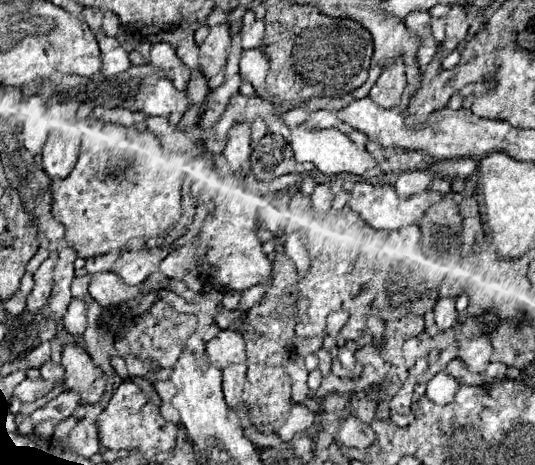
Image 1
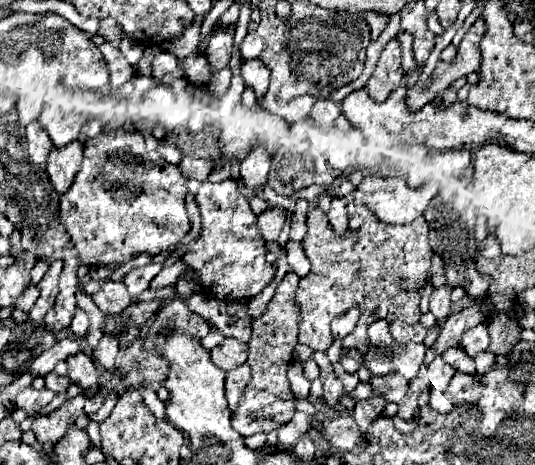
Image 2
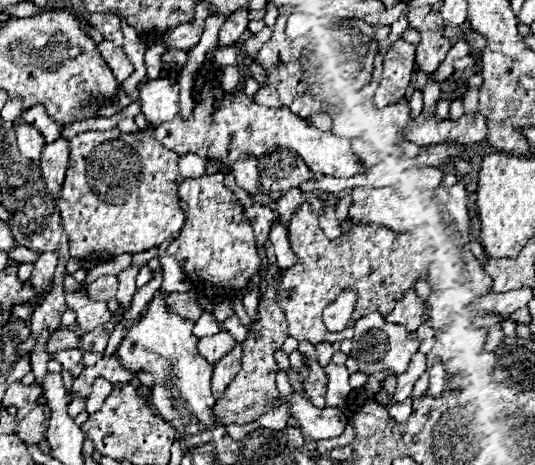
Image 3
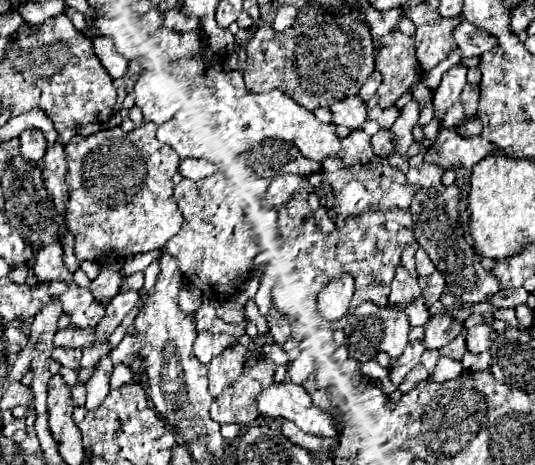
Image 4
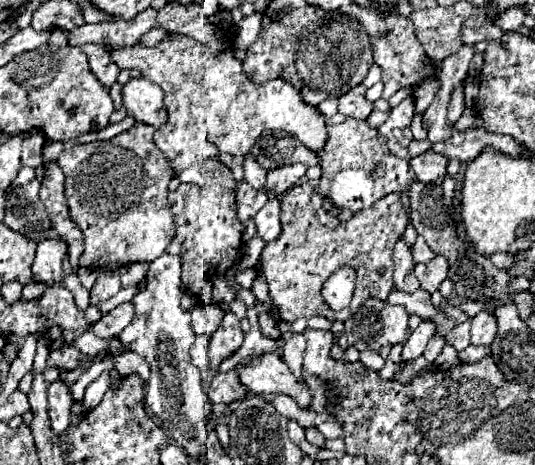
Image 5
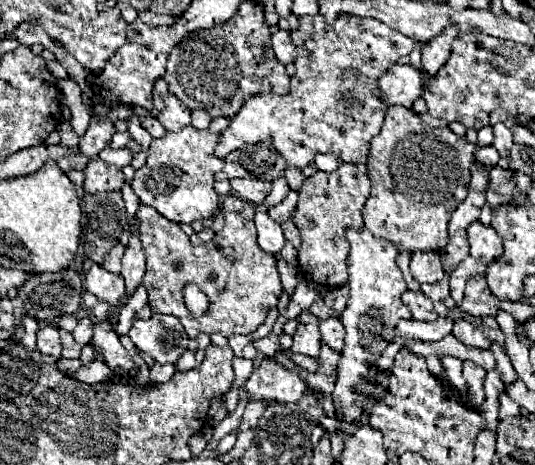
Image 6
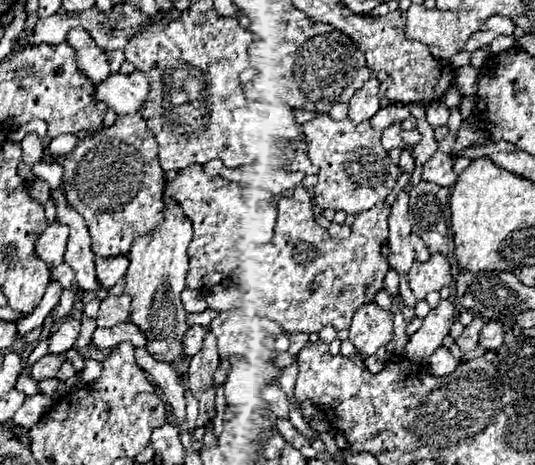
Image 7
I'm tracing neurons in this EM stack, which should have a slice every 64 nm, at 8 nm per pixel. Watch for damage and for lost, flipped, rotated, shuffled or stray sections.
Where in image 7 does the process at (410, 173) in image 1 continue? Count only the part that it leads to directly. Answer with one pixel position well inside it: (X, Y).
(439, 170)

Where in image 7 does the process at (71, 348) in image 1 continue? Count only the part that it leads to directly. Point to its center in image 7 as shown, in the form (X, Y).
(66, 335)

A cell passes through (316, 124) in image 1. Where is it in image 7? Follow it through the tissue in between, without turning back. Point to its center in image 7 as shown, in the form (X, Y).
(366, 105)

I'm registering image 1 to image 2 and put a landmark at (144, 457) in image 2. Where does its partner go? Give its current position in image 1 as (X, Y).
(140, 449)

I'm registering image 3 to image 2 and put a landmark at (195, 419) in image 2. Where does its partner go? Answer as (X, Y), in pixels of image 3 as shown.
(186, 413)

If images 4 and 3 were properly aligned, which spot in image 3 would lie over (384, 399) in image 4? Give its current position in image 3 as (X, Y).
(389, 410)

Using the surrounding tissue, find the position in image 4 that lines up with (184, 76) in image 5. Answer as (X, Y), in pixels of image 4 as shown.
(180, 56)

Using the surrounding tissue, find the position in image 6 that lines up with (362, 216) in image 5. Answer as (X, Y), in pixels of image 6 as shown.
(172, 230)

